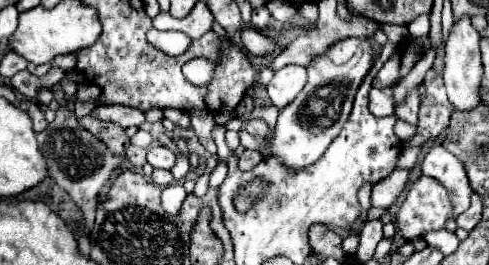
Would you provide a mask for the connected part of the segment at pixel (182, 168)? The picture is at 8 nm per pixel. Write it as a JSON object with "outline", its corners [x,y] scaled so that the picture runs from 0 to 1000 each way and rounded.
{"outline":[[[368,577],[368,585],[360,589],[360,611],[350,638],[350,653],[354,657],[358,679],[374,675],[389,634],[387,604],[382,589],[374,581],[376,577]]]}

